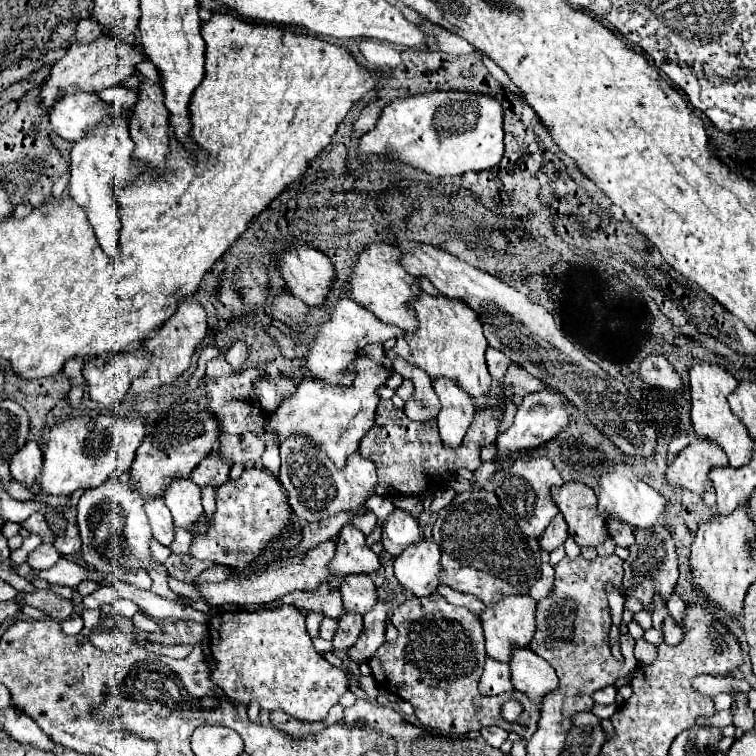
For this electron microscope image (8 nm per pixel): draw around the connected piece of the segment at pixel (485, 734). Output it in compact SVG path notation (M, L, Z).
M498 726L482 728L480 734L482 734L482 738L484 738L490 746L494 746L494 748L500 748L500 744L502 744L502 742L506 740L506 736L508 736L508 732L502 730L502 728L498 728Z

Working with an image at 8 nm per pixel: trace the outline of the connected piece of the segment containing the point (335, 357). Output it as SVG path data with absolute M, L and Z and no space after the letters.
M340 298L336 302L336 306L330 310L330 318L326 322L322 322L316 332L310 338L310 350L304 356L304 364L306 368L320 380L330 382L330 384L342 384L342 386L350 386L352 380L350 376L342 374L350 360L356 358L356 350L360 346L372 344L372 342L386 342L388 338L398 338L402 336L402 330L390 324L380 322L372 312L368 312L366 308L358 306L354 300L350 298Z

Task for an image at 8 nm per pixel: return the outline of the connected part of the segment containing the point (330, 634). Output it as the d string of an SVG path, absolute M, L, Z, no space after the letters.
M324 618L322 624L320 624L320 636L324 640L334 640L334 634L338 630L338 620L334 618Z

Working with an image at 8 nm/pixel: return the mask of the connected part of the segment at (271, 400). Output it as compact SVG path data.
M280 374L278 378L264 376L260 378L260 382L254 384L254 394L266 412L274 412L280 406L280 402L286 398L286 394L294 392L294 388L296 384L290 376L284 374Z

